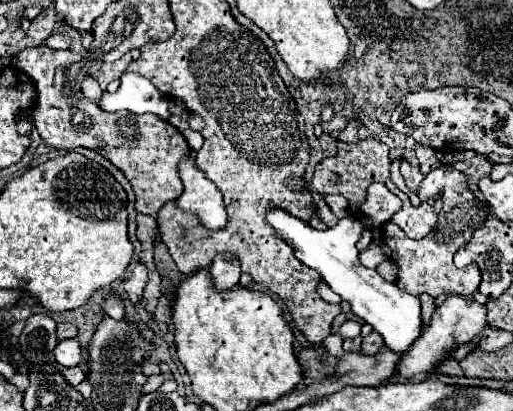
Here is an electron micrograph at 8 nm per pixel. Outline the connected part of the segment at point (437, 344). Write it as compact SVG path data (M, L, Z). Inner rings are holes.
M447 296L443 300L443 304L439 304L435 308L431 322L425 326L419 340L415 340L415 344L411 344L411 348L401 356L395 374L405 380L409 380L413 376L423 378L423 374L429 374L435 368L435 364L439 364L453 348L479 336L479 332L487 326L485 316L487 316L485 304L479 304L475 300L465 300L463 296Z

